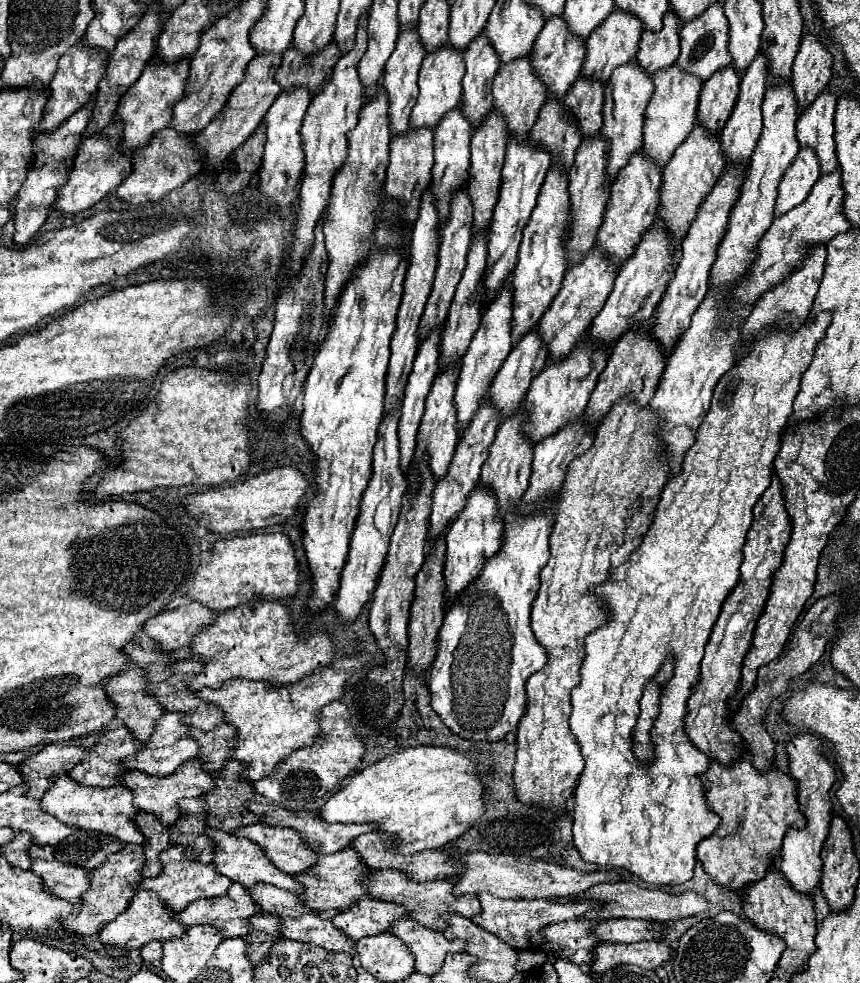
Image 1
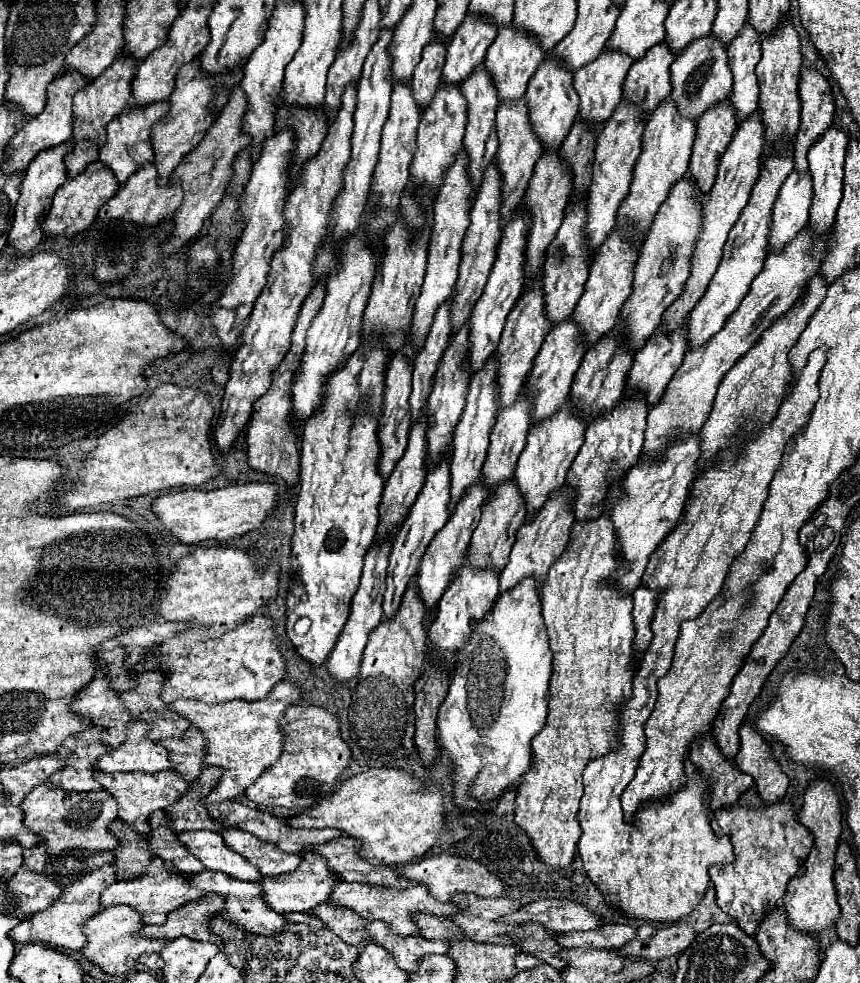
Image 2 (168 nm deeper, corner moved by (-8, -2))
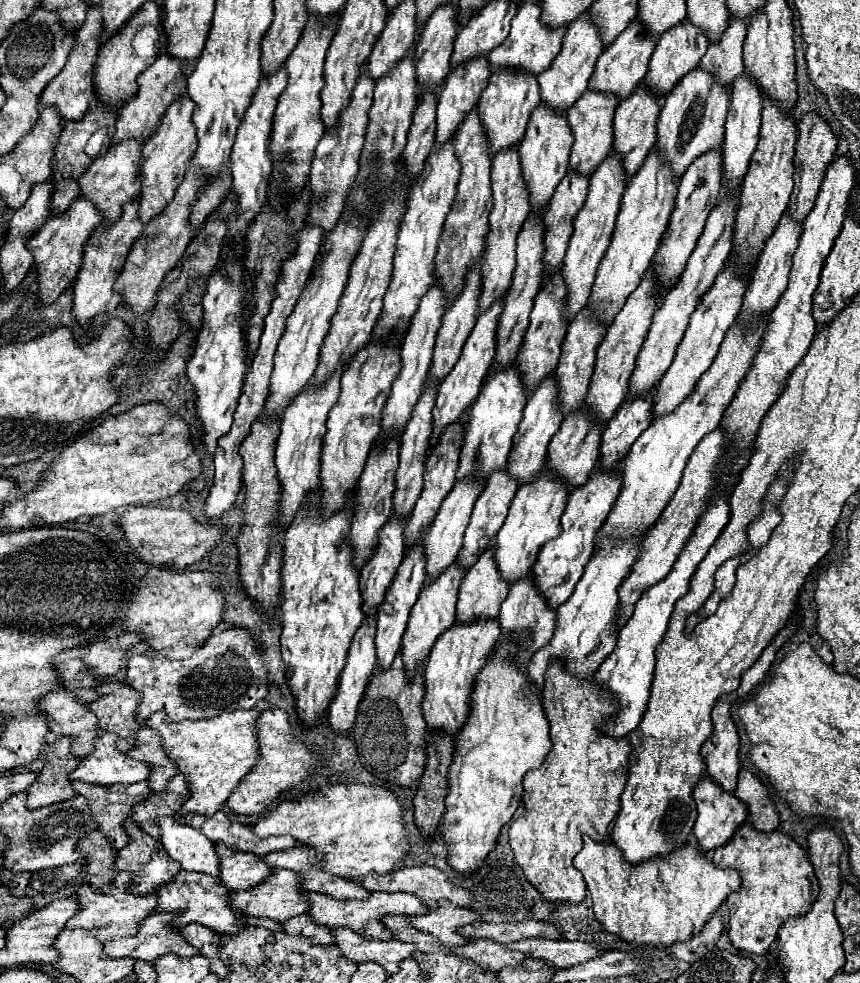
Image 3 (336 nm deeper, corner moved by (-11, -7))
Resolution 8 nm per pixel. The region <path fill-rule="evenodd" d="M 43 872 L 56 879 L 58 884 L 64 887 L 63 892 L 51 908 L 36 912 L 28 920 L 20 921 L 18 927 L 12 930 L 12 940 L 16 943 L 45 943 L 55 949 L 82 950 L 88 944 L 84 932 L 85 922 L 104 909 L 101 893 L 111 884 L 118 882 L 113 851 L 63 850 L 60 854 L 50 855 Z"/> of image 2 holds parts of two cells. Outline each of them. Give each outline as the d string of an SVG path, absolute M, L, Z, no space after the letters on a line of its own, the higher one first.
M67 849L50 855L43 872L56 879L62 887L68 887L105 863L114 864L113 851Z
M105 863L101 868L88 872L83 878L64 887L61 896L51 908L36 912L28 920L20 921L18 927L12 930L12 940L16 943L45 943L55 949L82 950L88 944L88 938L84 932L85 922L104 909L100 899L101 893L115 882L118 881L114 864Z

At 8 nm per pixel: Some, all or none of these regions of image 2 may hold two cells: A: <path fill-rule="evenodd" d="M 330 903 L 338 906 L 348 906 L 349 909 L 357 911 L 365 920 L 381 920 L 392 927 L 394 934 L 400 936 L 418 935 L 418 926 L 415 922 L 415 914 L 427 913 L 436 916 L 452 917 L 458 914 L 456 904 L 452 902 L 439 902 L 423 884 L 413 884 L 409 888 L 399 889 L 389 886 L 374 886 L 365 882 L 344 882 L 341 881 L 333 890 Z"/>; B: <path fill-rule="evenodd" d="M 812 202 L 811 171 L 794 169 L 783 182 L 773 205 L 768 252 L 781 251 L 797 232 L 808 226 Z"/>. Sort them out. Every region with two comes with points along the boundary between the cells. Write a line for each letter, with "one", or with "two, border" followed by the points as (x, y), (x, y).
A: one
B: one

